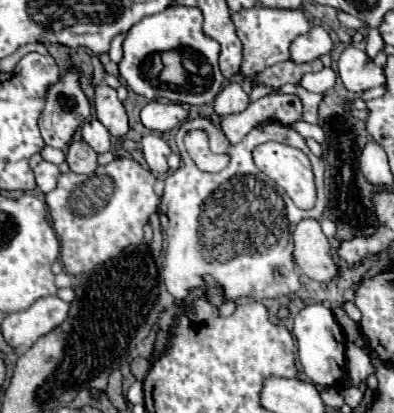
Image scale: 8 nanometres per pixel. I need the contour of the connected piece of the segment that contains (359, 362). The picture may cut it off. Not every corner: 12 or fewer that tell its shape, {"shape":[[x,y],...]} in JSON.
{"shape":[[349,342],[345,370],[353,386],[367,380],[375,368],[369,354]]}

